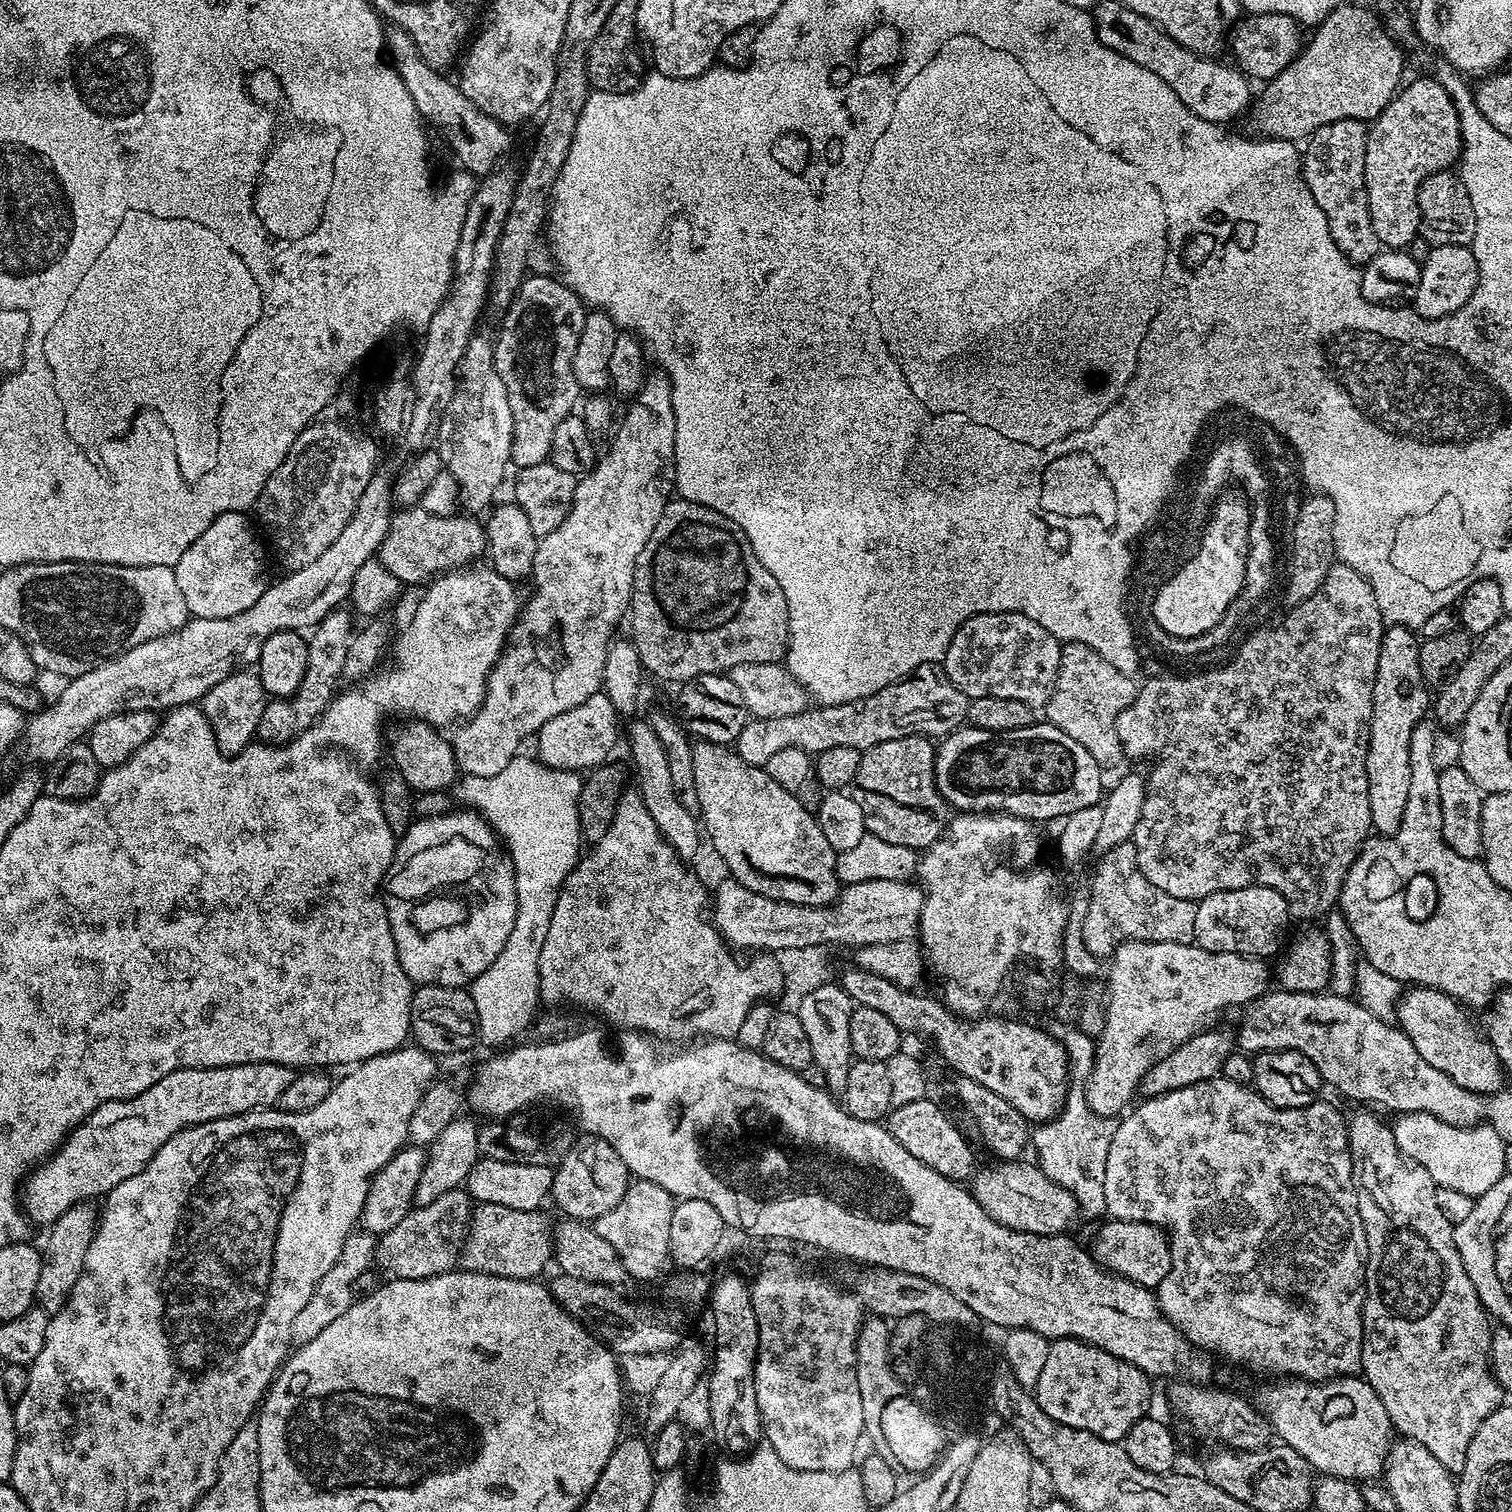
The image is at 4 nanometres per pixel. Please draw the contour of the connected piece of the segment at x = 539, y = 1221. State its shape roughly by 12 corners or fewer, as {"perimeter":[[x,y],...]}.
{"perimeter":[[476,1204],[466,1272],[536,1280],[554,1256],[543,1211]]}

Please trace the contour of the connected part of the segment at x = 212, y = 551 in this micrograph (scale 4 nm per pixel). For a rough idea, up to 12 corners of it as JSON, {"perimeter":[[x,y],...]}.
{"perimeter":[[224,512],[176,560],[195,618],[262,598],[257,529]]}

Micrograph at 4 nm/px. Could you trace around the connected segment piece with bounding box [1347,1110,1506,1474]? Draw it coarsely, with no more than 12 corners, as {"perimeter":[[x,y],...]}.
{"perimeter":[[1347,1117],[1362,1375],[1459,1474],[1505,1403],[1430,1170]]}

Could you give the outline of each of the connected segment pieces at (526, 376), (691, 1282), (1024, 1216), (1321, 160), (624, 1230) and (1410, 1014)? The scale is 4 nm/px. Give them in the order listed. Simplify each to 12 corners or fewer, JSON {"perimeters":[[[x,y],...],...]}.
{"perimeters":[[[525,275],[494,340],[514,420],[511,463],[549,459],[582,396],[586,306]],[[700,1270],[663,1281],[661,1304],[556,1274],[550,1291],[617,1357],[681,1347],[684,1308],[705,1307]],[[1001,1160],[970,1177],[1002,1226],[1063,1236],[1082,1221],[1070,1190],[1036,1162]],[[1362,120],[1318,126],[1302,175],[1334,246],[1382,250],[1370,222]],[[633,1179],[594,1221],[635,1279],[659,1281],[672,1255],[673,1196]],[[1409,987],[1398,1027],[1434,1070],[1471,1092],[1506,1077],[1465,1005]]]}

